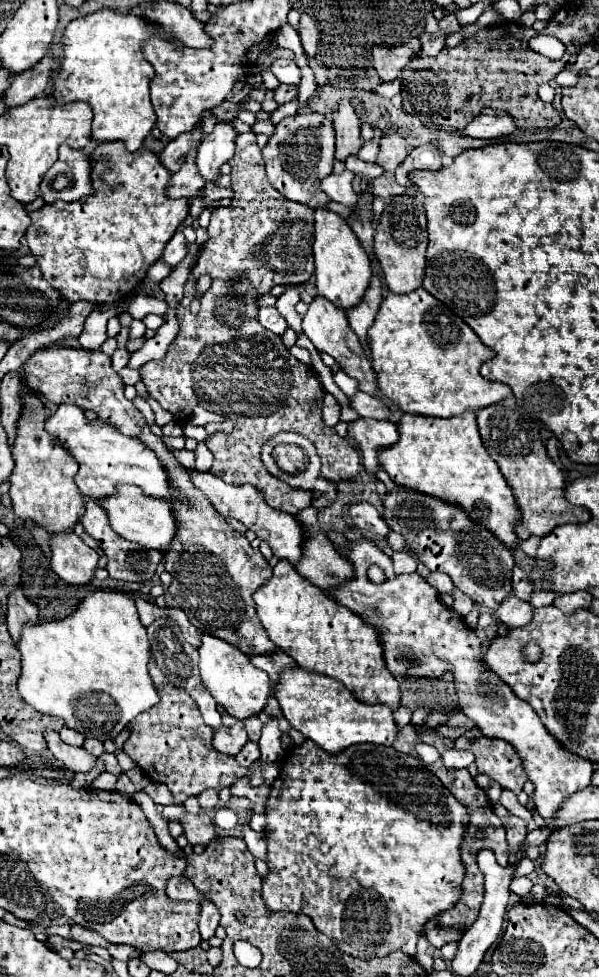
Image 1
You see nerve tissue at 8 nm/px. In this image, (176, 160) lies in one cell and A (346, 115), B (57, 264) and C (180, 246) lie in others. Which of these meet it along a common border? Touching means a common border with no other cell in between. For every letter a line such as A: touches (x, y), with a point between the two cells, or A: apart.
A: apart
B: touches (164, 165)
C: apart

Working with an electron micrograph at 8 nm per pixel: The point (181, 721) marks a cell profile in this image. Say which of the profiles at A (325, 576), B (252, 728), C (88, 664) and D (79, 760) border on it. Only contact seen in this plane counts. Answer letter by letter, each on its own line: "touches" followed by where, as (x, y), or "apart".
A: apart
B: apart
C: touches (155, 689)
D: apart

